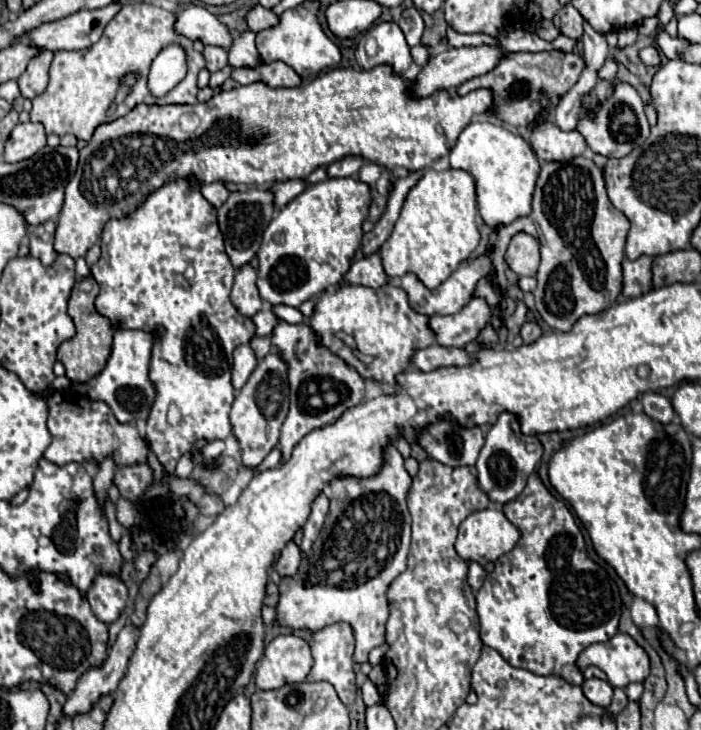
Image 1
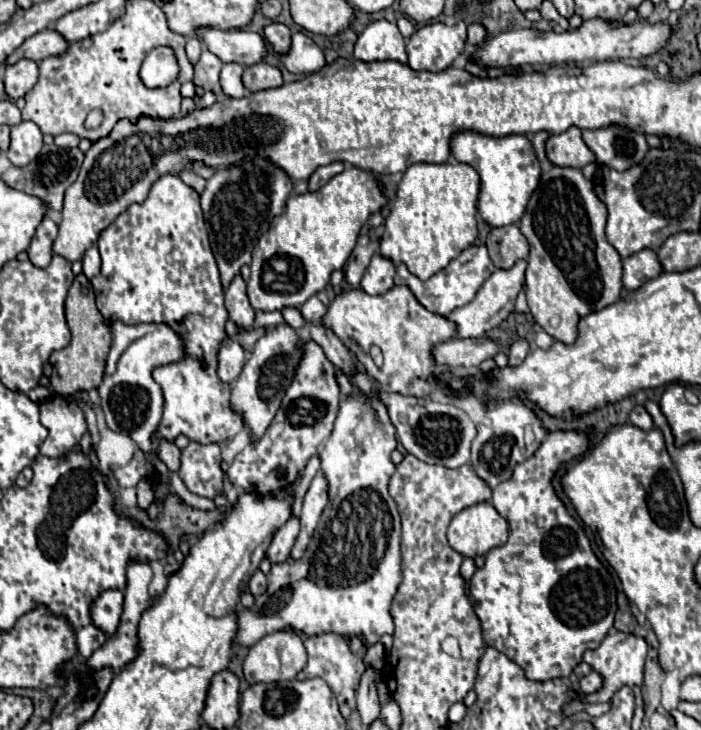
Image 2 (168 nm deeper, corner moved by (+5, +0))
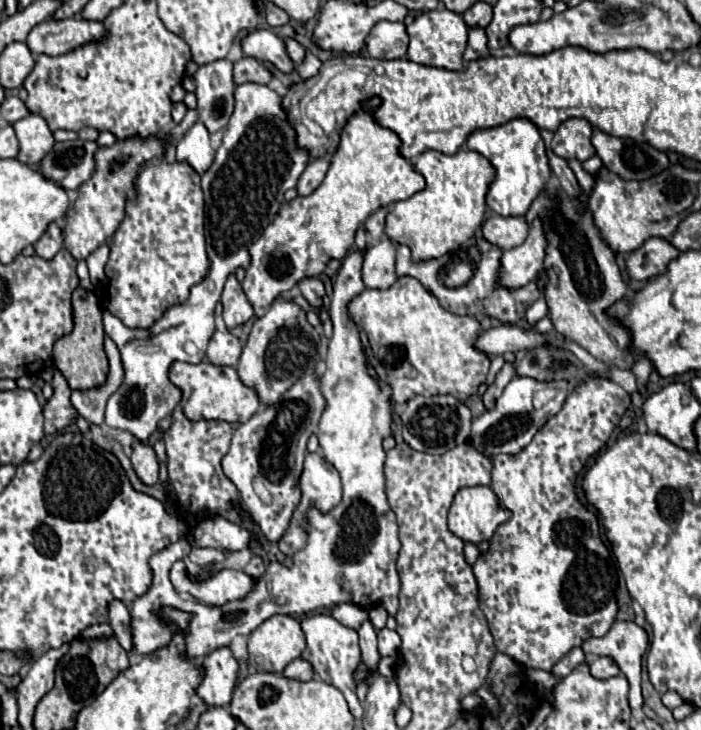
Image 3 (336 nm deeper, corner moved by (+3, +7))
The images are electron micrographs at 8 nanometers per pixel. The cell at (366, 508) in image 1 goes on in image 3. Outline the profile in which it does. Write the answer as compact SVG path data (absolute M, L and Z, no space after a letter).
M354 248L342 260L342 266L338 270L338 276L336 276L336 282L334 282L334 294L332 294L332 300L330 300L330 318L332 318L332 324L334 324L334 334L330 338L326 372L320 380L320 388L322 388L322 396L326 400L326 408L322 412L316 436L318 436L324 458L333 464L339 473L342 490L344 490L340 503L330 514L322 514L314 506L308 508L308 512L306 512L306 516L308 516L308 542L302 550L296 552L296 562L292 566L286 566L286 564L280 564L280 562L270 562L266 574L262 578L258 578L256 588L246 598L236 600L236 602L228 602L222 608L210 608L206 604L198 604L196 600L182 600L178 596L178 592L174 592L174 586L168 578L168 572L170 572L170 568L176 560L182 560L184 556L190 554L190 544L186 540L178 540L178 542L166 546L164 550L160 550L158 554L154 554L150 558L154 582L152 582L150 590L146 592L146 596L140 596L138 600L134 600L134 604L130 604L132 628L134 628L134 654L136 656L138 654L152 656L154 652L166 648L170 644L170 640L174 638L174 634L178 632L172 622L162 618L160 610L164 606L192 614L182 636L184 636L184 642L186 642L184 656L188 660L192 660L197 666L202 664L204 656L206 656L206 652L210 652L210 648L228 646L230 640L236 634L250 634L264 620L268 620L270 616L276 616L276 614L310 614L314 610L332 608L332 606L342 604L342 602L350 602L350 604L364 606L364 608L368 608L370 604L372 606L382 604L388 610L388 614L396 614L398 590L400 590L400 580L398 580L398 572L396 572L396 558L398 558L398 552L400 552L400 540L398 540L396 516L390 510L388 500L386 500L386 492L384 492L384 482L386 482L384 480L384 458L386 458L386 452L382 450L382 440L392 434L390 432L392 396L390 396L390 388L386 388L386 382L374 380L374 378L368 376L366 356L360 348L360 334L358 334L358 328L356 328L352 316L348 314L348 302L364 290L364 282L362 282L362 276L360 276L362 274L360 272L362 270L362 256L364 256L364 252Z

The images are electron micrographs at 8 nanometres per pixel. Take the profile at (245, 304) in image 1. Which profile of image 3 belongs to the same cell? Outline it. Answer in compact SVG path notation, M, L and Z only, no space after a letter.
M230 276L226 280L226 286L224 286L220 302L224 306L222 318L224 318L224 322L226 322L228 328L240 326L240 324L244 324L246 320L250 320L254 316L254 310L252 310L250 302L246 300L246 296L242 292L242 286L236 280L236 276Z

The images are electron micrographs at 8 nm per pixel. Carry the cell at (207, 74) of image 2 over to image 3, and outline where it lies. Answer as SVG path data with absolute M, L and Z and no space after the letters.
M216 60L214 64L204 64L194 74L198 116L210 134L226 128L234 112L234 80L232 62Z

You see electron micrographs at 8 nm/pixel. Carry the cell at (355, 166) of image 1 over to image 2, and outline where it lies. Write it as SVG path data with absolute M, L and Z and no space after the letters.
M334 161L334 163L330 163L330 165L318 167L318 169L312 173L312 177L308 179L310 191L316 191L316 187L322 187L328 179L336 177L336 175L342 173L342 171L344 171L344 163L340 163L340 161Z

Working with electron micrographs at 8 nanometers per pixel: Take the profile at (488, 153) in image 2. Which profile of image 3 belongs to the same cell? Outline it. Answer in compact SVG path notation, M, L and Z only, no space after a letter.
M514 118L506 124L472 132L466 146L486 156L496 168L496 178L490 184L486 196L488 206L500 216L524 216L530 204L544 190L552 172L546 156L546 146L538 128L528 118Z

